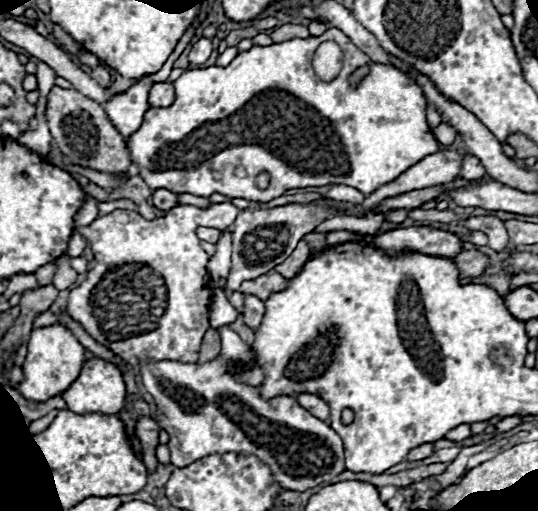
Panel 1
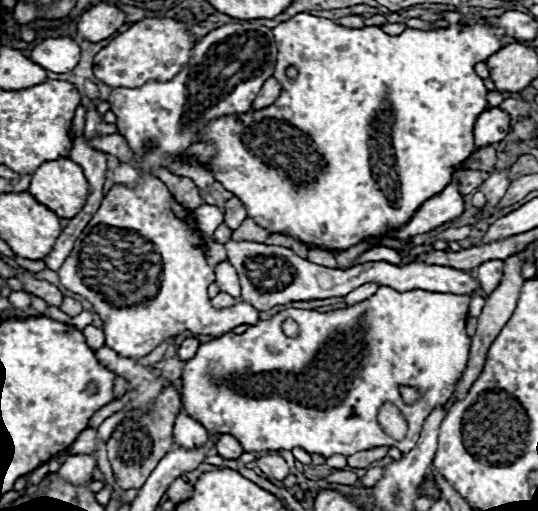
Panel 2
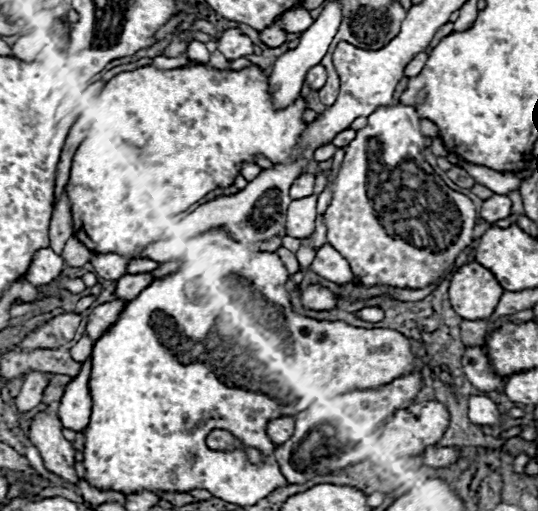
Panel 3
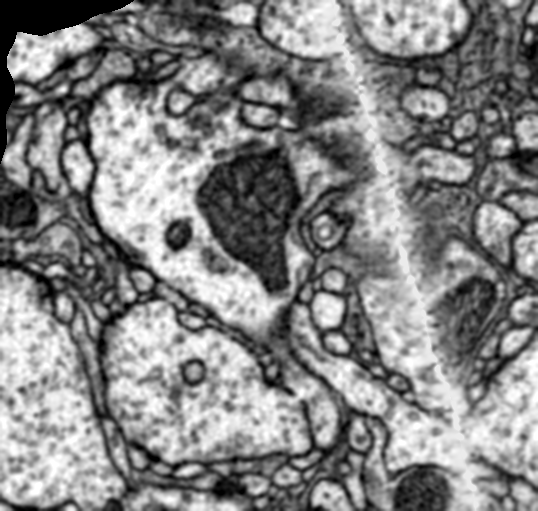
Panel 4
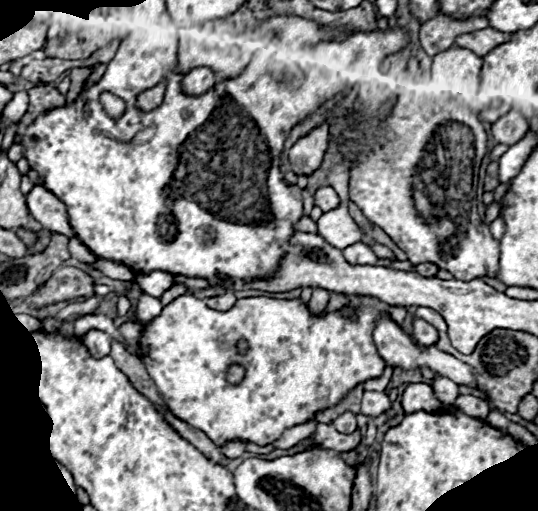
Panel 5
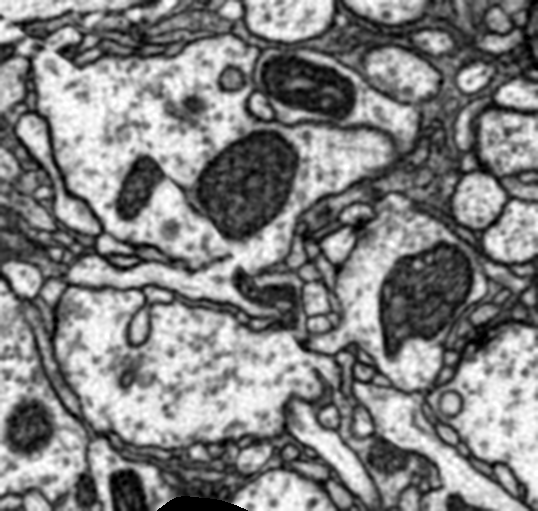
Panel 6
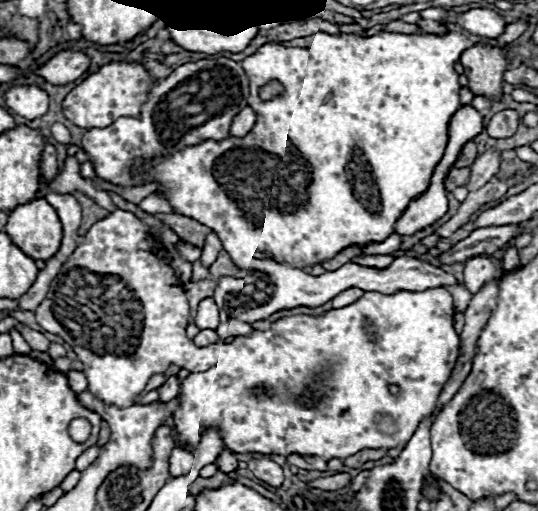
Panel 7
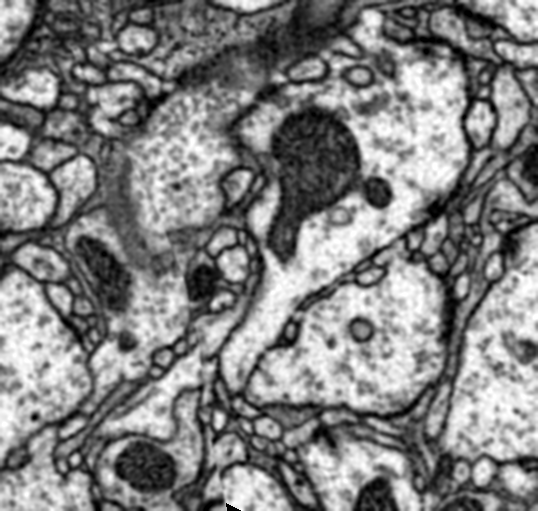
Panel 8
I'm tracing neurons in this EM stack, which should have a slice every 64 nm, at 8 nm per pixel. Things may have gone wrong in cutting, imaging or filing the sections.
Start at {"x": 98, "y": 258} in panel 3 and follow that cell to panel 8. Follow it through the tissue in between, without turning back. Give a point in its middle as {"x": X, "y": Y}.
{"x": 435, "y": 233}

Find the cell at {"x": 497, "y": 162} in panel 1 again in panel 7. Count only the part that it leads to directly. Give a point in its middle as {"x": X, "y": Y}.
{"x": 483, "y": 304}

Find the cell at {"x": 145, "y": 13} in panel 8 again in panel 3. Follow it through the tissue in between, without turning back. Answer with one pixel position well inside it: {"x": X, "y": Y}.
{"x": 441, "y": 456}

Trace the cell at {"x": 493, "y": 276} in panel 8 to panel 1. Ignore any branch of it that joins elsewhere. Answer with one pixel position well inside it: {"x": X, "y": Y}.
{"x": 472, "y": 168}

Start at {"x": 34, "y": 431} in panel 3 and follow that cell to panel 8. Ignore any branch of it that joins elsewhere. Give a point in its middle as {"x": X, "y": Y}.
{"x": 506, "y": 96}

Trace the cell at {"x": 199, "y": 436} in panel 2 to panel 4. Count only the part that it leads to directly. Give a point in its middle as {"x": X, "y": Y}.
{"x": 356, "y": 437}

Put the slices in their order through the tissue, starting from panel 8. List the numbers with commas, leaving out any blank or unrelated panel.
8, 4, 5, 3, 6, 7, 2, 1

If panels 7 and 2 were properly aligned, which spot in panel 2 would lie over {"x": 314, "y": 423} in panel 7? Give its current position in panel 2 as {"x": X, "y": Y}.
{"x": 322, "y": 418}

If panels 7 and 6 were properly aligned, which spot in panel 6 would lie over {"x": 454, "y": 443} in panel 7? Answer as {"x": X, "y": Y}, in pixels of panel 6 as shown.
{"x": 64, "y": 445}

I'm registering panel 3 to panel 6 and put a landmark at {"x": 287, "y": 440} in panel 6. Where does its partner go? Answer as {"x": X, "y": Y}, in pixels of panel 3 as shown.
{"x": 273, "y": 57}

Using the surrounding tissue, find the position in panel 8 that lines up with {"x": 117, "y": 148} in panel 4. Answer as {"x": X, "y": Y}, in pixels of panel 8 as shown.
{"x": 442, "y": 103}

